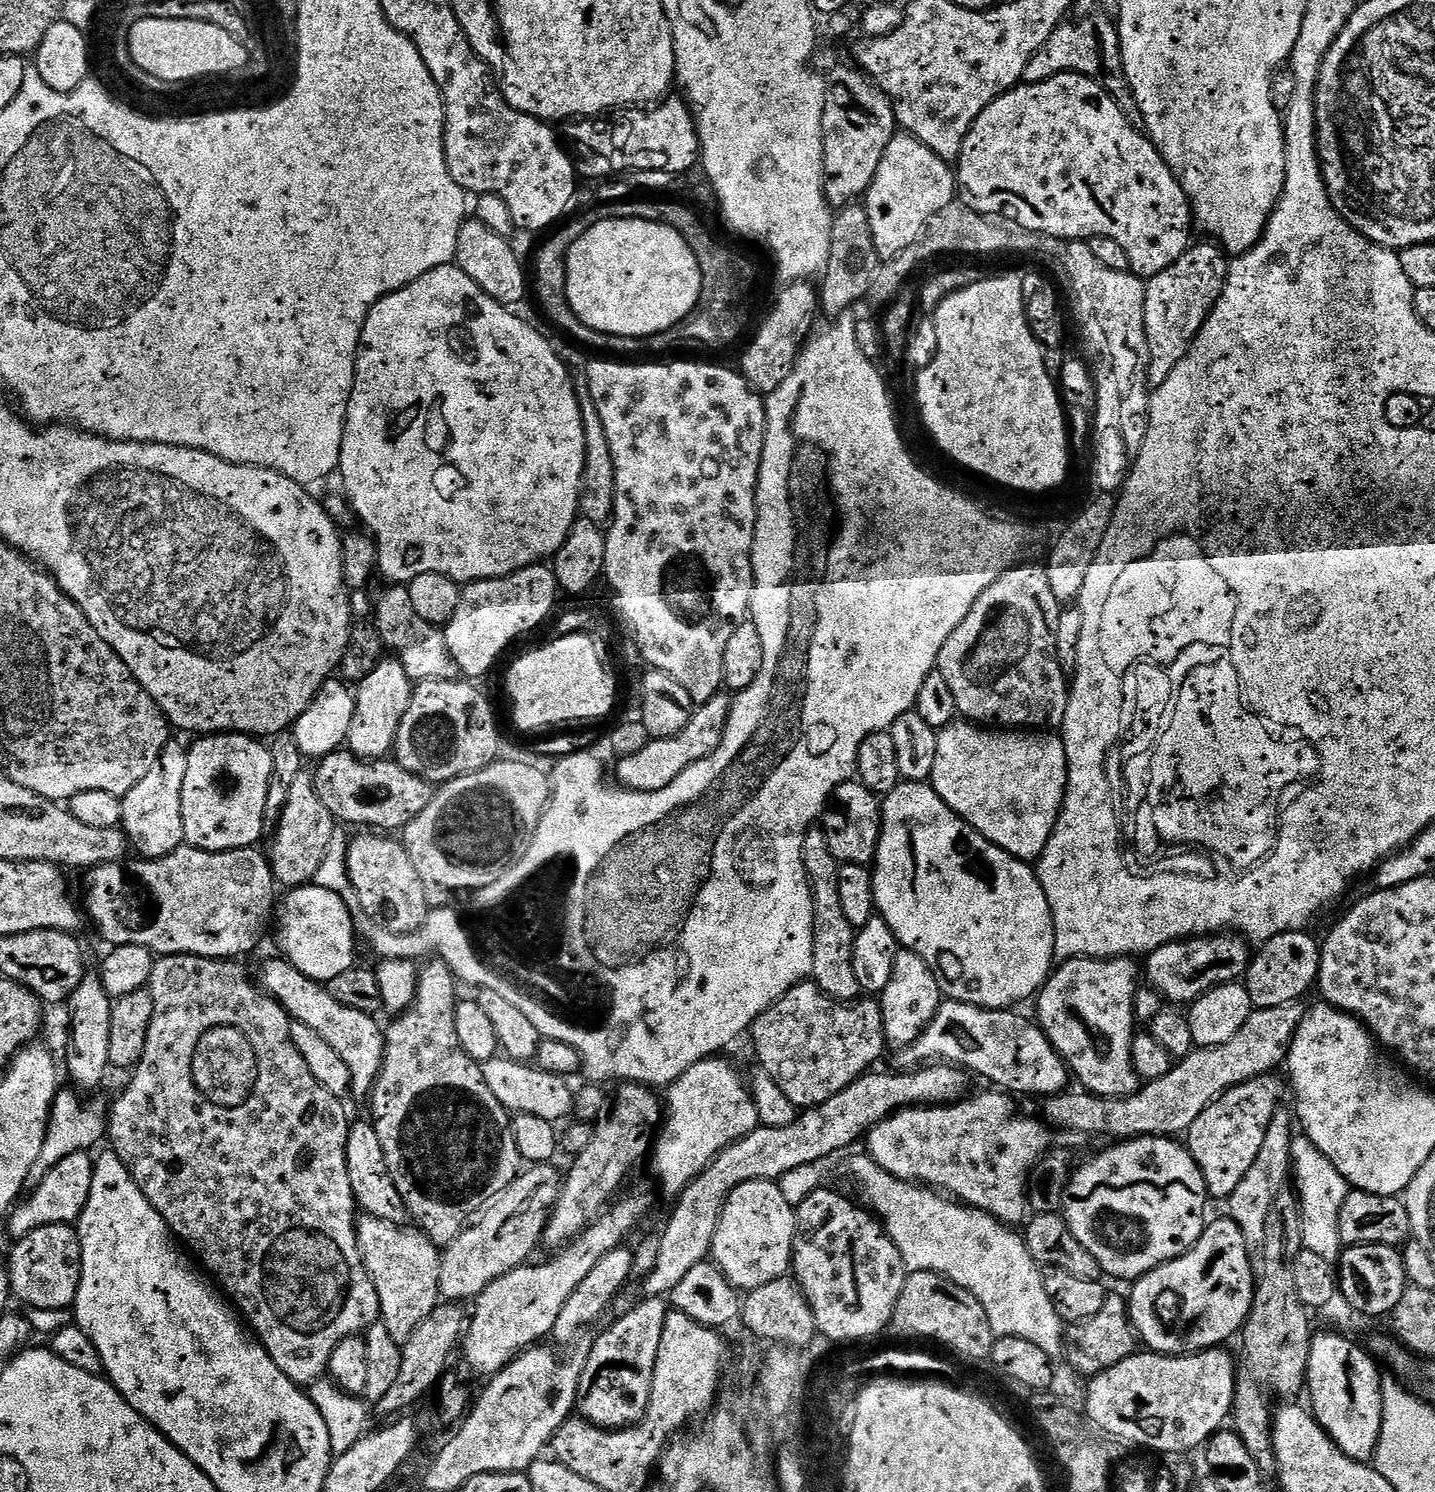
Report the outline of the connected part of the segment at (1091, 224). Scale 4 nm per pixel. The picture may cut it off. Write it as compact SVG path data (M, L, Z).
M1063 72L1046 82L1037 84L1021 82L994 102L990 102L990 106L986 106L986 110L978 114L974 126L970 126L962 142L960 159L955 165L954 175L958 181L959 195L970 206L974 206L976 213L985 217L1001 216L1013 220L1024 228L1025 233L1037 232L1040 235L1037 237L1040 238L1054 238L1065 242L1073 240L1087 242L1096 236L1114 238L1114 242L1118 242L1118 246L1126 250L1126 258L1130 258L1132 272L1141 278L1156 276L1162 270L1169 268L1174 261L1182 258L1184 252L1188 251L1190 241L1193 239L1191 238L1192 228L1194 229L1192 206L1182 186L1176 181L1176 176L1168 168L1168 163L1160 157L1147 135L1129 122L1116 99L1105 90L1099 80L1090 76L1080 76L1076 72Z

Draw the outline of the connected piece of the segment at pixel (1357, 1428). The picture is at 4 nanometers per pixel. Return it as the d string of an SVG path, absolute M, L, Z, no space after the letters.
M1313 1335L1306 1377L1306 1396L1312 1399L1310 1411L1317 1424L1342 1455L1359 1462L1371 1461L1376 1455L1386 1395L1380 1389L1377 1361L1364 1352L1344 1336Z

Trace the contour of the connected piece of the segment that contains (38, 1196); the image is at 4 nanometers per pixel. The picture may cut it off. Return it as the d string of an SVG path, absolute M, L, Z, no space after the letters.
M79 1152L70 1154L70 1158L62 1158L62 1162L58 1162L58 1166L50 1169L44 1175L42 1183L31 1189L32 1197L28 1201L25 1199L7 1217L6 1223L8 1223L8 1232L12 1235L11 1239L13 1241L21 1240L26 1238L26 1234L51 1224L75 1225L88 1201L93 1163L93 1157L88 1152Z

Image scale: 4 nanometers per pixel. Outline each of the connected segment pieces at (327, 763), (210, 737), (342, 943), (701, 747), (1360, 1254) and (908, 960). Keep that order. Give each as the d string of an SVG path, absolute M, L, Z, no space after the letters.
M347 750L332 752L319 761L320 769L315 769L316 789L319 797L325 803L326 808L330 810L332 817L341 825L344 824L365 824L368 830L392 830L396 828L403 830L407 824L426 806L430 806L434 795L433 785L427 780L418 778L410 774L401 764L393 762L391 759L382 760L361 760L359 756L354 755Z
M208 734L196 745L188 748L186 762L186 778L182 778L182 826L184 827L184 844L190 848L200 848L203 852L229 852L239 848L250 848L259 845L260 836L265 835L264 815L266 814L266 796L270 794L270 778L272 777L272 750L267 743L248 734Z
M314 882L291 889L286 895L278 946L281 950L279 953L288 963L321 984L327 984L355 967L355 924L342 898L332 890L318 887Z
M718 694L710 698L710 702L699 705L692 713L692 721L674 738L651 739L638 753L619 757L615 761L616 776L621 780L619 783L625 789L638 792L657 792L670 786L670 782L674 782L674 778L678 778L682 770L694 766L694 762L706 759L722 742L722 734L724 727L728 725L732 702L731 695Z
M1353 1244L1341 1251L1338 1261L1338 1292L1346 1303L1352 1307L1353 1313L1361 1312L1364 1316L1387 1317L1402 1302L1402 1294L1409 1287L1408 1275L1404 1269L1404 1259L1396 1248L1385 1244Z
M907 950L897 951L894 974L886 982L886 990L879 997L880 1009L884 1015L884 1038L896 1050L903 1050L920 1036L928 1027L929 1020L936 1016L942 1003L940 982L931 966L918 954Z

